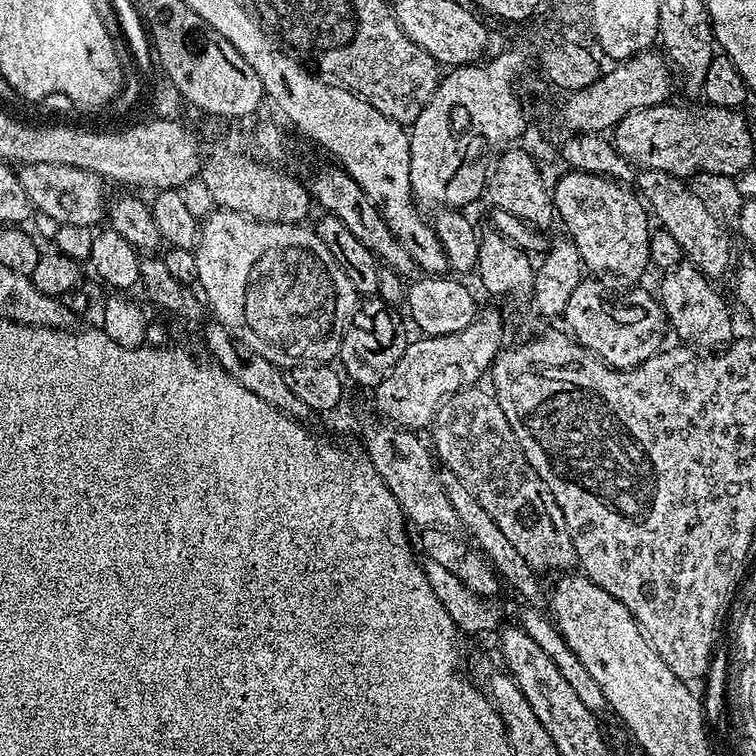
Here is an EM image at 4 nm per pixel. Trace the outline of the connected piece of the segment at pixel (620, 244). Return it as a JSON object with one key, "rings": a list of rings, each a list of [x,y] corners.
{"rings":[[[575,170],[565,173],[551,189],[550,199],[559,223],[564,223],[567,235],[576,245],[581,265],[592,274],[609,272],[624,280],[638,279],[650,264],[650,216],[641,197],[635,191],[627,192],[623,183],[603,176]]]}

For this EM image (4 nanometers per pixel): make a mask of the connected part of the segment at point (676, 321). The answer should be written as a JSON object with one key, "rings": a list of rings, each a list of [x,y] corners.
{"rings":[[[681,262],[676,268],[665,271],[660,277],[658,299],[668,317],[668,326],[681,336],[683,343],[700,350],[720,350],[733,339],[732,316],[728,304],[720,297],[713,281],[689,262]]]}

